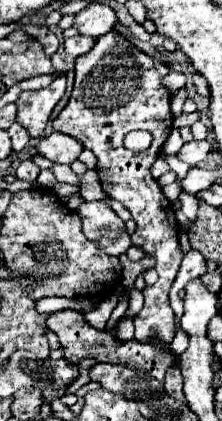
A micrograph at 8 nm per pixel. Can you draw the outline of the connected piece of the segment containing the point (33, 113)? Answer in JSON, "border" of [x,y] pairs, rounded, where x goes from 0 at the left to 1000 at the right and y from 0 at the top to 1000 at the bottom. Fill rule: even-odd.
{"border":[[[293,173],[257,178],[239,197],[185,216],[104,216],[77,249],[77,292],[104,297],[140,325],[185,325],[239,254],[293,221]]]}

